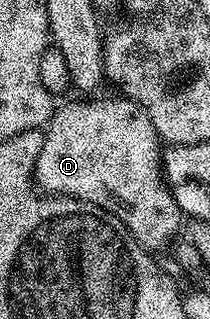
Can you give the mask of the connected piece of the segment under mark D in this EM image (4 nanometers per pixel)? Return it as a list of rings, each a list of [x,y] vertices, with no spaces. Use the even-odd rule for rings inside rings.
[[[75,98],[72,104],[60,103],[55,111],[51,113],[51,120],[45,125],[43,132],[43,145],[41,146],[41,154],[35,156],[35,171],[33,173],[33,180],[36,185],[44,193],[54,194],[56,196],[72,196],[78,200],[91,202],[96,209],[113,214],[117,218],[121,218],[121,222],[125,222],[125,226],[133,234],[133,238],[137,238],[137,242],[142,248],[147,249],[152,254],[159,254],[159,251],[170,245],[176,239],[175,235],[180,235],[181,229],[185,224],[185,217],[183,211],[177,206],[177,202],[173,198],[171,188],[167,185],[163,174],[163,153],[164,149],[161,147],[161,141],[157,130],[153,126],[153,122],[149,118],[149,114],[145,114],[145,110],[139,104],[134,104],[132,100],[126,98],[118,98],[119,100],[95,100],[99,98]]]

